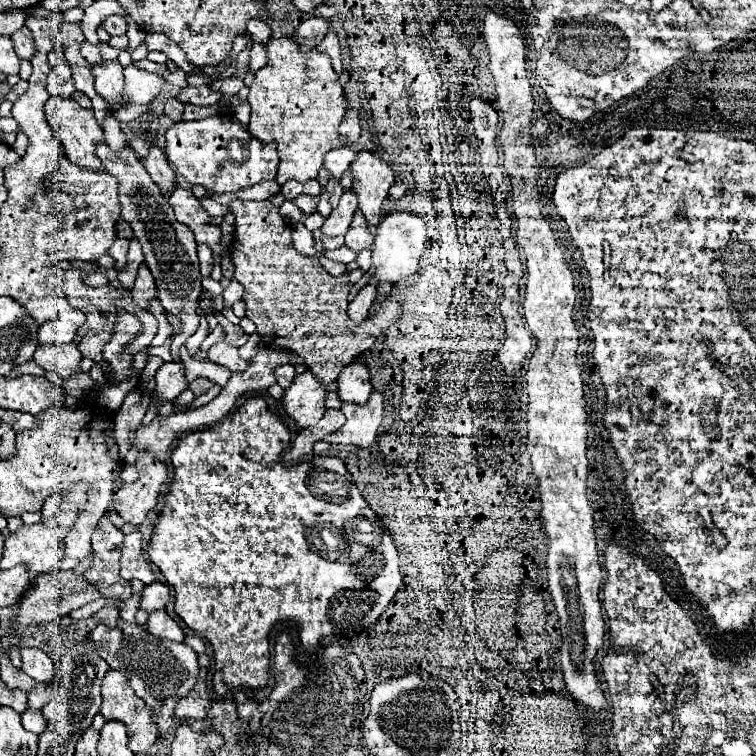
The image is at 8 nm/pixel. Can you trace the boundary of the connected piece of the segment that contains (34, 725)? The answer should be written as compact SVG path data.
M27 710L21 716L21 724L25 730L29 730L33 734L41 734L45 730L45 716L41 710Z

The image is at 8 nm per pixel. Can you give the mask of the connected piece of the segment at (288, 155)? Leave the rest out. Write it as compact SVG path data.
M271 38L267 42L269 62L255 72L247 102L251 104L249 132L261 142L275 142L279 152L277 182L317 178L323 166L323 156L341 146L337 128L345 114L343 88L339 76L329 64L329 58L315 48L301 52L291 38Z

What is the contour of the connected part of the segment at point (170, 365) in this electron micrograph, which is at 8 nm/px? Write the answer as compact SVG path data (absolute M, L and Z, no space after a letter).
M167 362L163 364L157 374L155 374L155 392L153 396L157 396L159 400L175 400L183 390L187 390L189 382L185 380L185 368L183 362Z

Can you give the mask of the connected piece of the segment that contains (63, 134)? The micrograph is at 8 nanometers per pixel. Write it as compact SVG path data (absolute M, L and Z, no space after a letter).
M49 96L49 100L45 102L45 114L47 120L53 128L53 132L59 136L59 140L65 146L67 158L83 168L91 168L91 170L103 170L101 168L101 160L97 158L95 150L97 150L97 142L103 140L103 130L93 114L93 110L81 108L73 98L57 98L57 96Z

